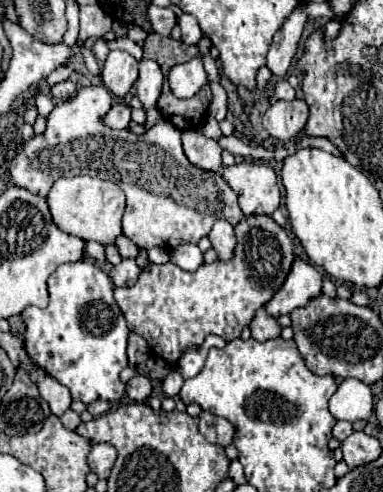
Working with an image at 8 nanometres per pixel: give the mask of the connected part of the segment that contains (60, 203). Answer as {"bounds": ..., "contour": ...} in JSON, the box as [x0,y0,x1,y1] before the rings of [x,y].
{"bounds":[48,175,126,243],"contour":[[[80,175],[72,179],[58,179],[50,193],[48,193],[48,207],[52,213],[52,219],[58,229],[64,233],[82,237],[86,241],[98,241],[98,243],[114,243],[118,235],[122,235],[122,213],[126,207],[126,197],[122,189],[112,181],[102,181],[96,177]]]}

